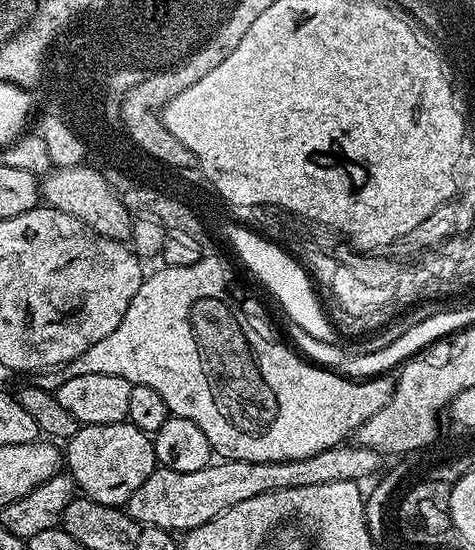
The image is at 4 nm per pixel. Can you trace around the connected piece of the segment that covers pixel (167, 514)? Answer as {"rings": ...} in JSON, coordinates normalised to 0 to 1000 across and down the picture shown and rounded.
{"rings":[[[724,804],[712,807],[707,815],[693,818],[676,818],[667,825],[659,825],[651,833],[634,833],[632,836],[602,836],[600,840],[516,840],[514,836],[472,836],[463,835],[459,840],[446,840],[429,847],[423,855],[398,855],[383,858],[381,855],[356,855],[354,851],[328,849],[322,862],[314,862],[314,869],[305,869],[305,876],[297,876],[297,884],[288,884],[288,891],[280,891],[280,898],[267,907],[263,929],[280,940],[288,949],[305,949],[314,956],[331,956],[345,960],[347,965],[362,971],[392,971],[402,962],[423,956],[432,949],[440,949],[448,942],[457,942],[465,935],[474,935],[474,927],[482,927],[491,920],[499,920],[499,913],[518,913],[522,905],[541,905],[541,898],[558,898],[575,891],[608,891],[625,884],[676,884],[693,876],[726,876],[728,873],[745,873],[749,876],[764,876],[771,865],[781,865],[798,851],[798,836],[802,836],[800,824],[787,822],[781,815],[768,815],[747,804]]]}

